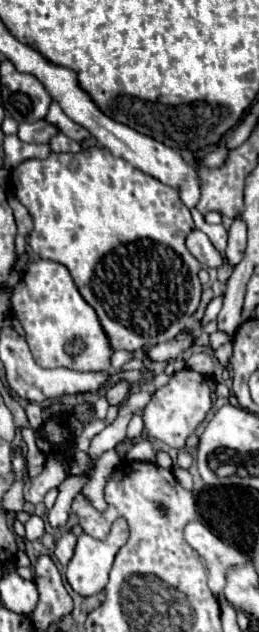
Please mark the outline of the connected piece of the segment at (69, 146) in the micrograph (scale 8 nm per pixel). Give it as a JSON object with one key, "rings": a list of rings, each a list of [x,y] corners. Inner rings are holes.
{"rings":[[[57,134],[55,138],[51,138],[51,150],[53,152],[79,152],[81,150],[81,146],[77,144],[77,142],[73,142],[71,138],[67,138],[65,134]]]}

